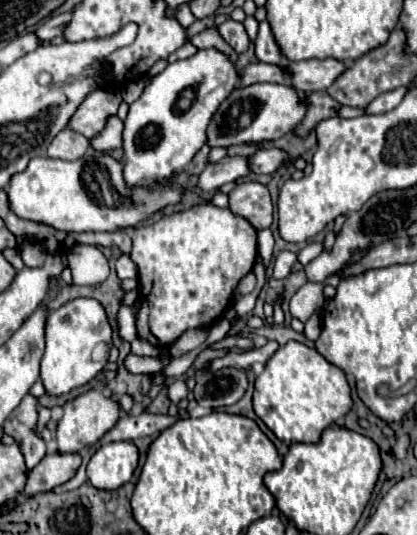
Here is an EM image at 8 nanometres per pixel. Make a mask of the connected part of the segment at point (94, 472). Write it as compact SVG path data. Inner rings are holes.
M111 442L101 446L87 464L87 478L95 488L117 490L131 480L137 468L137 446L133 442Z

